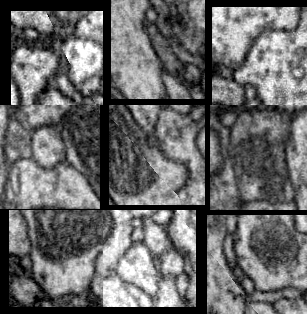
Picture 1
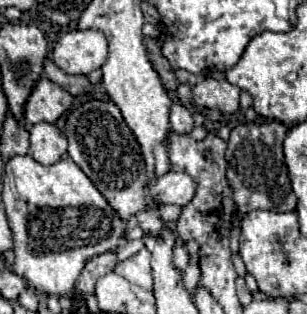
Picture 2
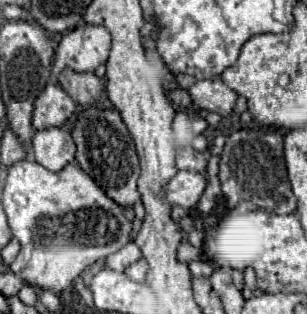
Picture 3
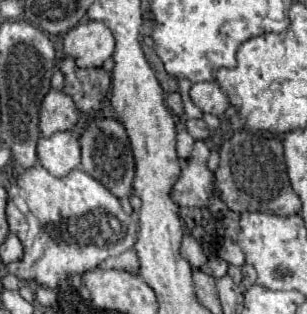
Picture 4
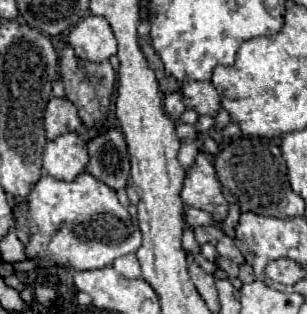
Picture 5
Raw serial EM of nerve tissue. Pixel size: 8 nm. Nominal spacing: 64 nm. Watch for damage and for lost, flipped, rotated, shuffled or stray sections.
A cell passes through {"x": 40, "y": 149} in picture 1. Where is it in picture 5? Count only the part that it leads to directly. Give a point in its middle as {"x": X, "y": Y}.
{"x": 66, "y": 158}

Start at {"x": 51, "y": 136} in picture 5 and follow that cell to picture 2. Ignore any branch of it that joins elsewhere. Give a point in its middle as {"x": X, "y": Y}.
{"x": 49, "y": 101}

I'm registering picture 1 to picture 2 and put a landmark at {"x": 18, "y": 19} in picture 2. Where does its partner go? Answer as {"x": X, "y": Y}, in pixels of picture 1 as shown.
{"x": 35, "y": 38}

